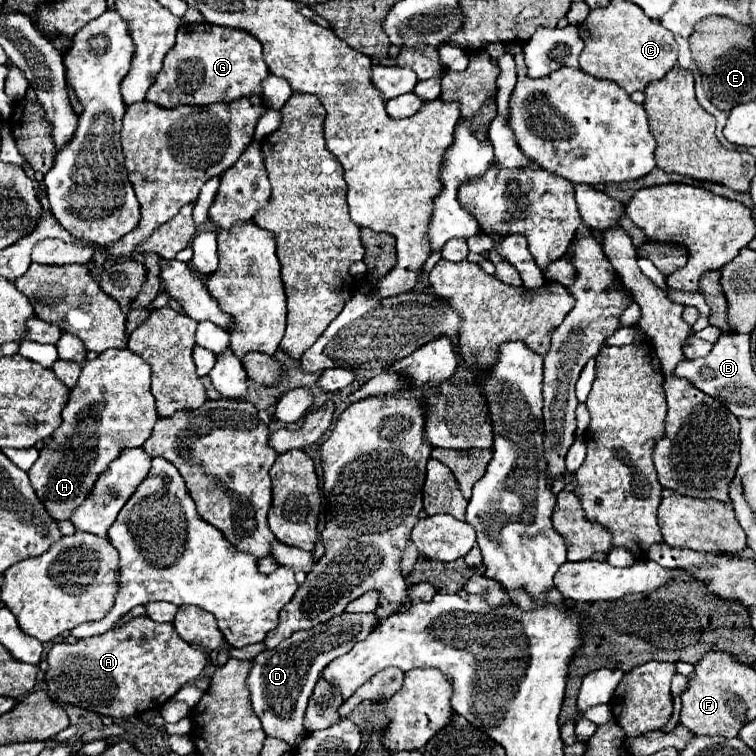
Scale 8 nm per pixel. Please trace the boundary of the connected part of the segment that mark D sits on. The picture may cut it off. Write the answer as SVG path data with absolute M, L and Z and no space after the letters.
M339 613L331 617L327 623L315 625L307 631L297 631L289 639L281 641L275 649L267 649L253 659L253 667L247 677L247 685L251 691L253 711L259 717L263 729L271 737L279 737L287 741L291 747L301 743L307 735L303 727L303 715L313 693L321 671L339 655L345 655L353 645L367 635L377 625L375 613Z

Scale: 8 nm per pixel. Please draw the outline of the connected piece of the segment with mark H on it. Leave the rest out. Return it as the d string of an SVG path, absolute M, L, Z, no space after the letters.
M107 349L93 361L83 363L81 377L63 409L63 423L29 471L35 495L55 521L71 517L73 509L85 499L107 465L119 457L121 449L141 447L151 437L159 417L149 385L149 365L129 349Z

